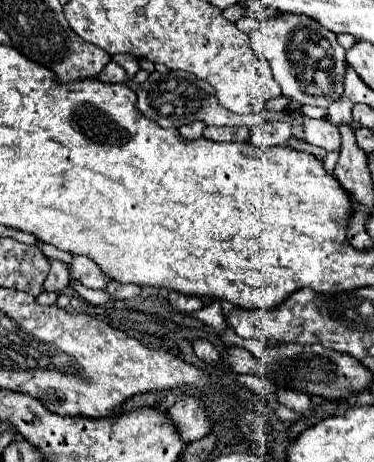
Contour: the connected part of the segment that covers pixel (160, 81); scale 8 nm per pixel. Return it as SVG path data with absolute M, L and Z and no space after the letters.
M181 70L167 72L167 74L161 74L161 72L149 74L149 78L137 86L137 108L147 118L161 124L163 128L171 128L171 126L179 128L179 126L191 124L195 120L201 120L209 126L249 126L251 128L251 126L271 122L277 118L277 114L271 110L261 110L261 112L245 114L245 116L229 112L217 104L215 90L205 80L199 80L193 74L181 72Z

